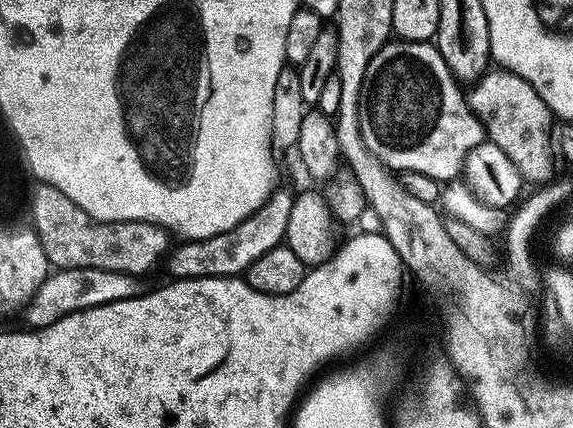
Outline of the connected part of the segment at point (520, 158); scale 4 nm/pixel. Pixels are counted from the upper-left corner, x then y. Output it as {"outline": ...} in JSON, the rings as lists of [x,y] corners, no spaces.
{"outline":[[[499,67],[486,73],[467,94],[468,106],[476,118],[483,123],[489,142],[496,144],[514,163],[523,180],[548,183],[553,180],[557,154],[554,152],[554,114],[548,104],[518,75]]]}

